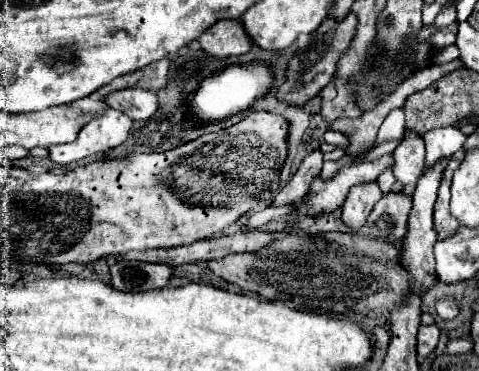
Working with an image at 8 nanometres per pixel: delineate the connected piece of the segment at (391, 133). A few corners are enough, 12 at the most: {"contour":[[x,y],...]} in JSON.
{"contour":[[403,107],[392,110],[377,134],[376,146],[402,138]]}

